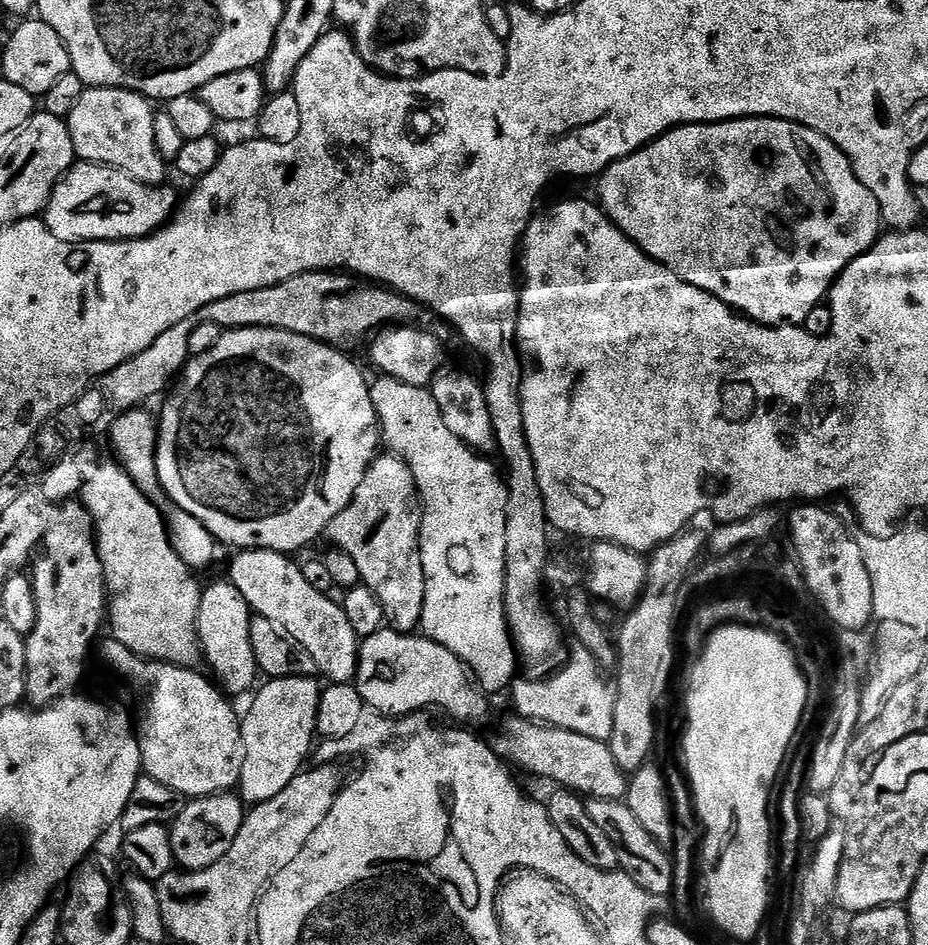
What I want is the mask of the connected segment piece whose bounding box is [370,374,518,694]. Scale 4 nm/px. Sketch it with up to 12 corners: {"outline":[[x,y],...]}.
{"outline":[[370,384],[422,501],[419,631],[511,689],[508,485],[428,388]]}

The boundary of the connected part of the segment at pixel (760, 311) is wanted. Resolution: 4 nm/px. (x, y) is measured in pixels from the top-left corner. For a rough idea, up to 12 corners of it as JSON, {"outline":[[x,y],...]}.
{"outline":[[681,124],[604,215],[751,323],[804,325],[882,235],[822,134]]}

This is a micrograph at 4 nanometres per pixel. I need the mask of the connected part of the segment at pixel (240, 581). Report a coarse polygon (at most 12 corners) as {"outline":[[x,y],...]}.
{"outline":[[240,550],[232,585],[325,681],[356,679],[343,607],[282,552]]}

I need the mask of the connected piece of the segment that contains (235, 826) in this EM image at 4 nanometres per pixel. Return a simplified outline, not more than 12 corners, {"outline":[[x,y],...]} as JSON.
{"outline":[[239,795],[192,798],[170,825],[172,858],[200,872],[230,850]]}

